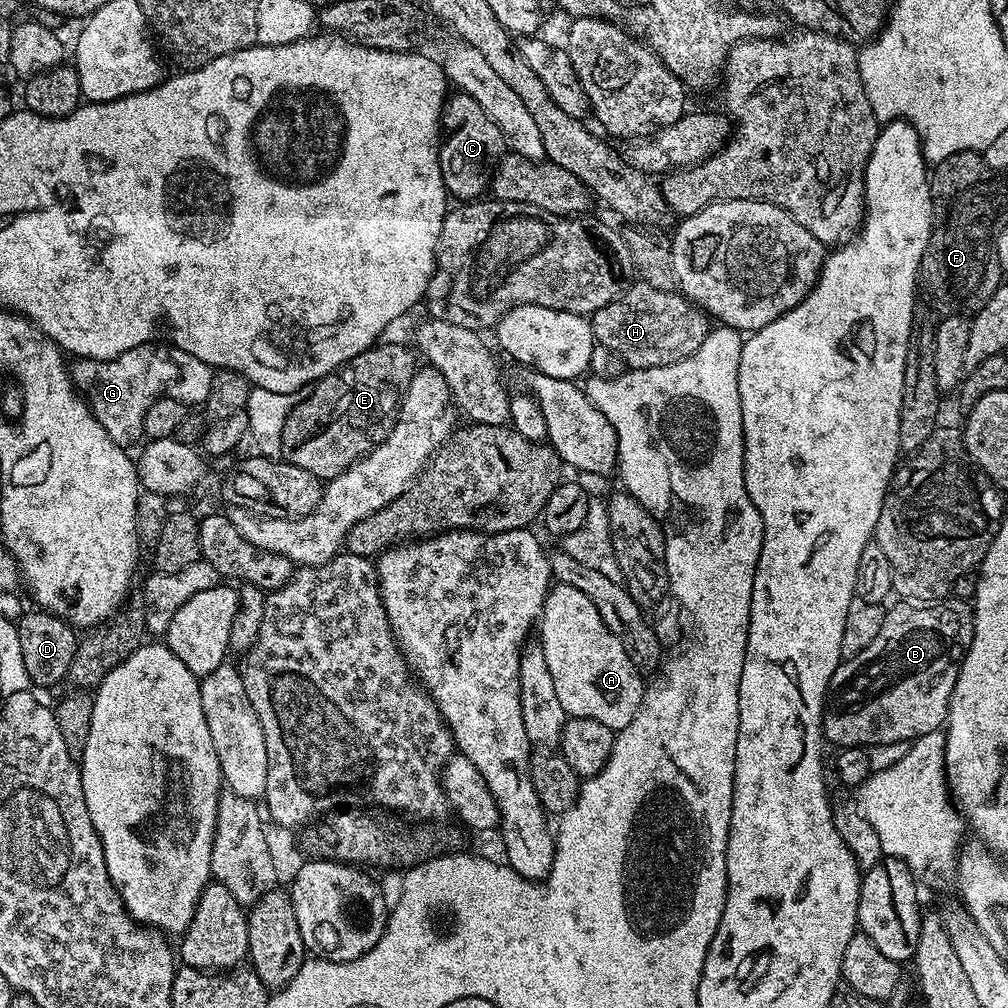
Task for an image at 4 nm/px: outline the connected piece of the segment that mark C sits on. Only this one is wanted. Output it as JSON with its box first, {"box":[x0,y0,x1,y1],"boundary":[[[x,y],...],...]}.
{"box":[440,91,506,202],"boundary":[[[462,91],[449,95],[444,106],[442,124],[446,135],[440,145],[440,158],[443,161],[444,184],[448,187],[449,197],[460,202],[481,199],[489,191],[496,165],[506,155],[504,132],[474,98]]]}

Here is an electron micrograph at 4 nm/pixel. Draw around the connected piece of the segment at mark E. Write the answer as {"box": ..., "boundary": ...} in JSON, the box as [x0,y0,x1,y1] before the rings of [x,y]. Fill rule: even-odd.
{"box":[280,342,418,482],"boundary":[[[402,342],[377,343],[311,385],[302,403],[286,418],[280,456],[327,482],[382,443],[396,425],[400,402],[418,371],[417,353],[411,350]],[[390,352],[398,356],[390,358]]]}

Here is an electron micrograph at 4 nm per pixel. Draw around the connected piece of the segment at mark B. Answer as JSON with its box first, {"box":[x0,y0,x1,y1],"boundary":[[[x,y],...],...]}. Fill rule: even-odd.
{"box":[822,602,972,749],"boundary":[[[900,602],[897,608],[892,608],[883,613],[880,621],[880,629],[874,642],[862,650],[854,658],[843,661],[834,670],[832,681],[828,683],[828,694],[824,697],[824,714],[822,717],[822,736],[825,741],[836,744],[837,749],[858,748],[861,746],[871,746],[880,743],[892,743],[899,740],[913,741],[920,736],[925,736],[931,732],[939,732],[945,727],[948,719],[948,703],[952,697],[952,691],[956,685],[956,679],[960,673],[960,664],[964,660],[964,653],[968,651],[972,641],[972,609],[964,602],[936,602],[931,606],[913,606],[908,602]]]}

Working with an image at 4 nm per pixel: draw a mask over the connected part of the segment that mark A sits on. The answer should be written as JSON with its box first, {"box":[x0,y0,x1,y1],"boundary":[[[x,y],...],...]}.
{"box":[538,583,646,730],"boundary":[[[553,583],[538,621],[538,632],[539,628],[538,643],[542,654],[546,654],[546,667],[550,670],[550,678],[554,678],[554,691],[558,693],[558,702],[562,702],[565,714],[590,718],[613,730],[625,728],[644,701],[646,680],[634,662],[630,662],[630,654],[626,654],[622,642],[610,634],[606,622],[602,622],[602,614],[594,610],[594,602],[574,586]]]}

